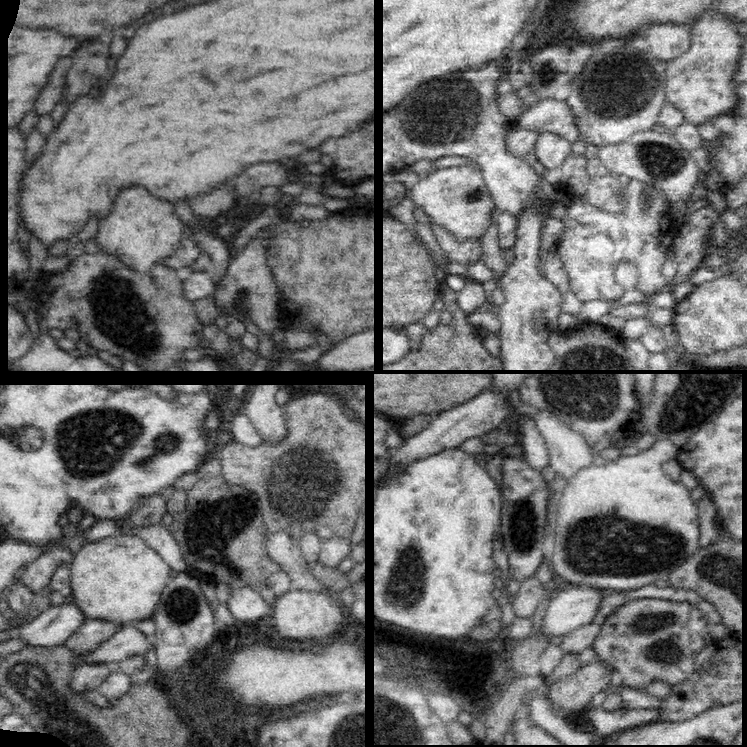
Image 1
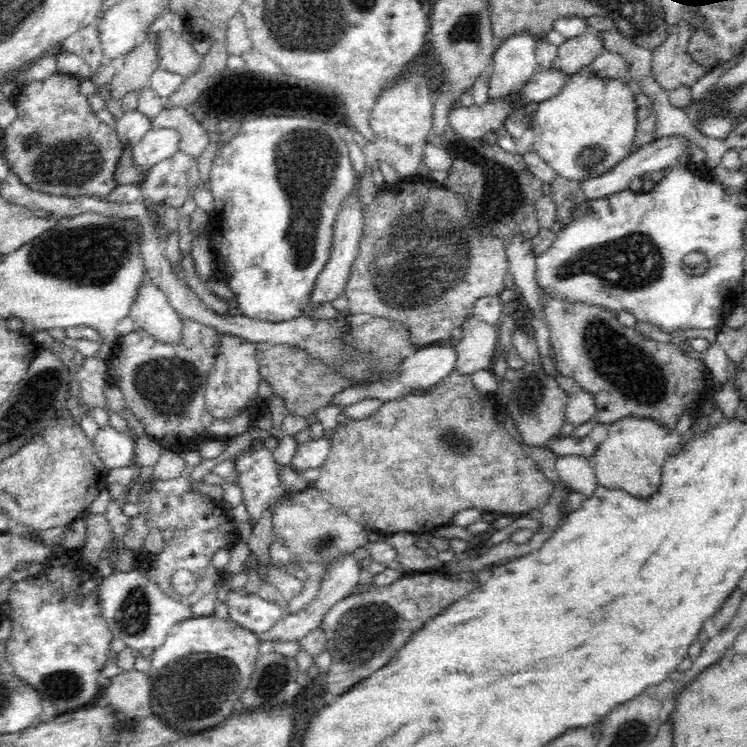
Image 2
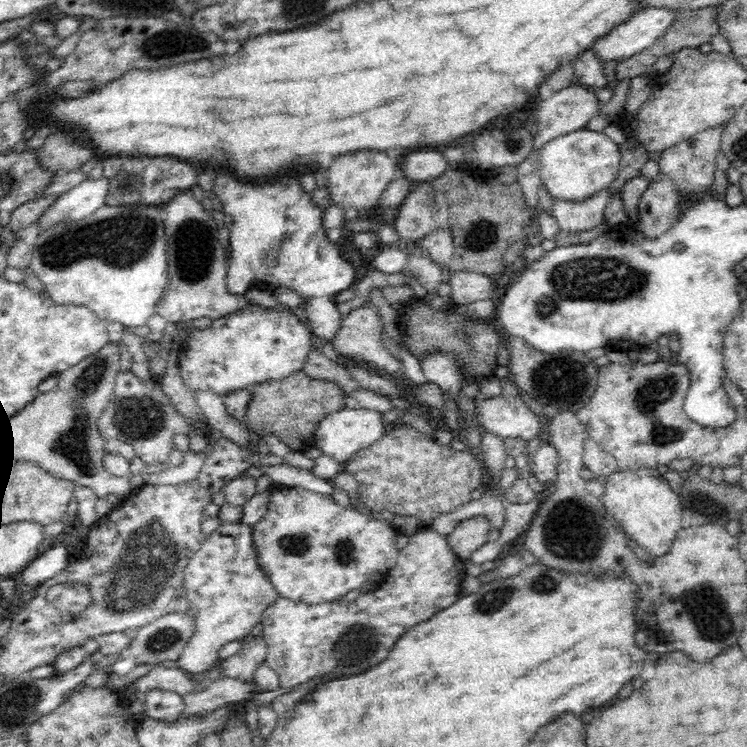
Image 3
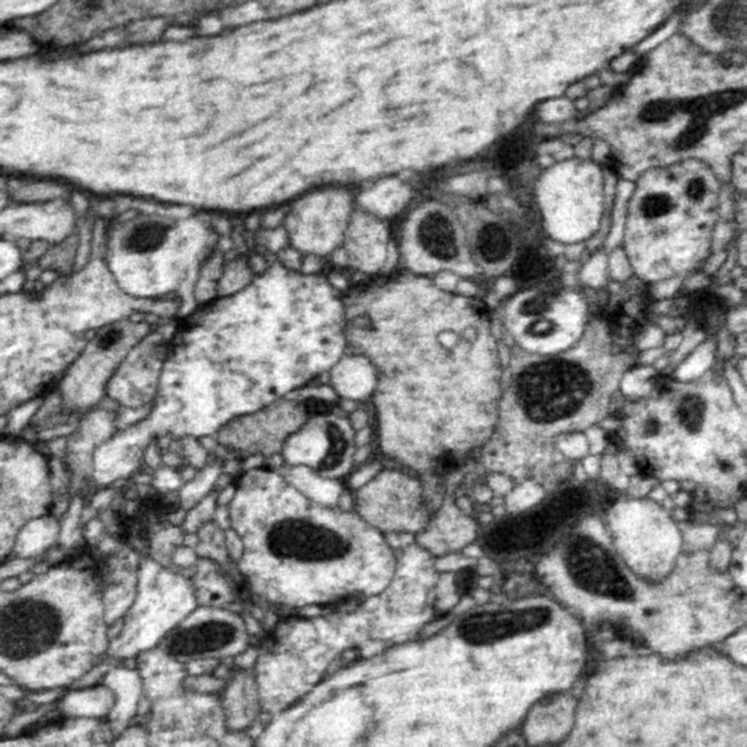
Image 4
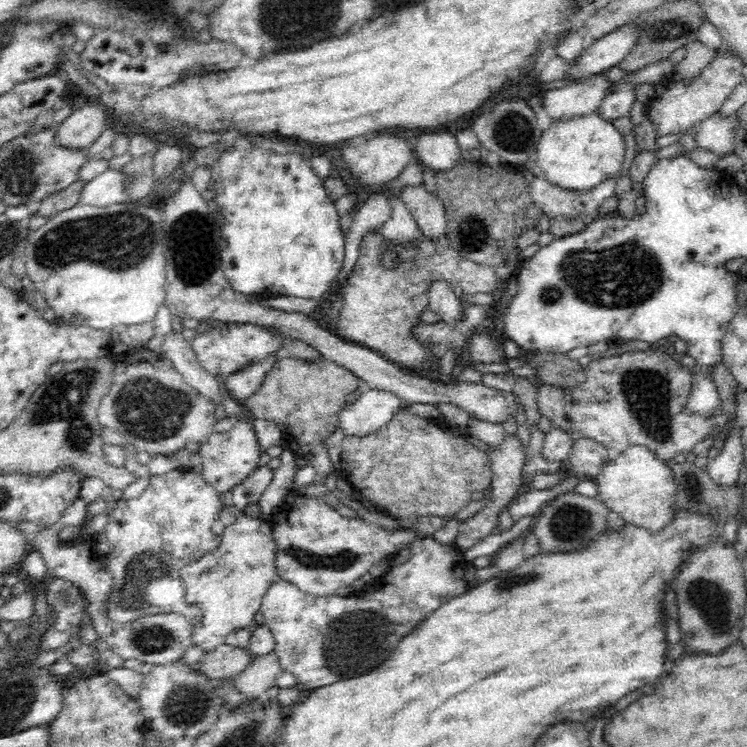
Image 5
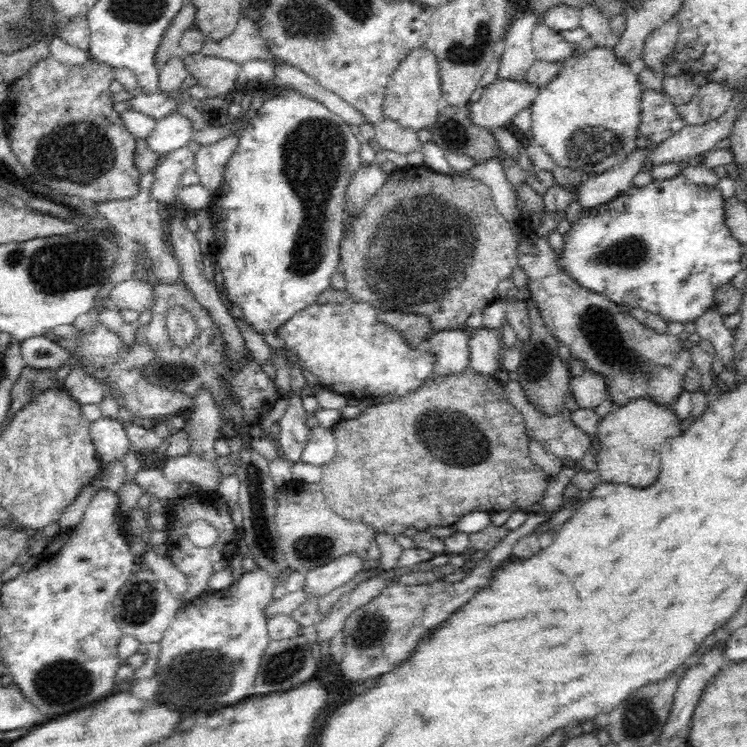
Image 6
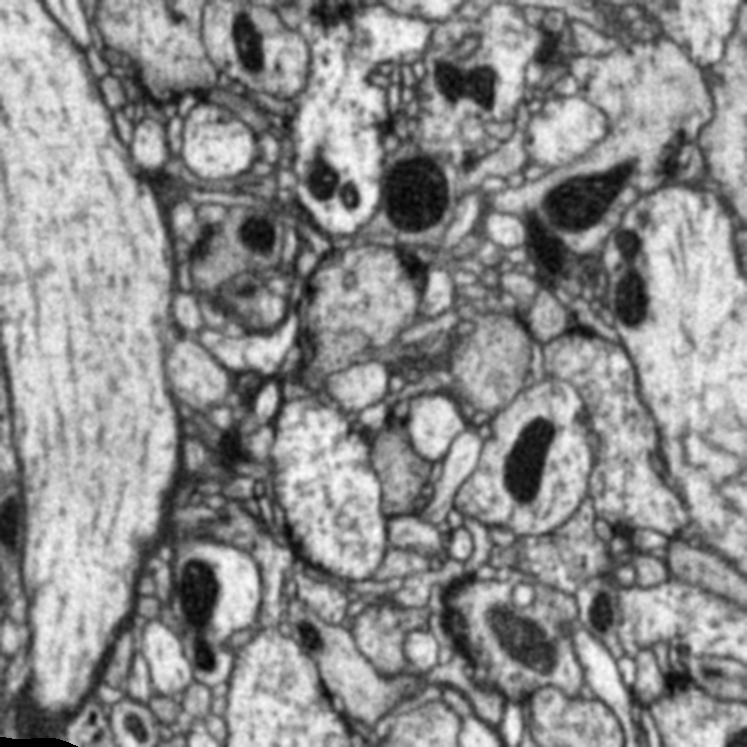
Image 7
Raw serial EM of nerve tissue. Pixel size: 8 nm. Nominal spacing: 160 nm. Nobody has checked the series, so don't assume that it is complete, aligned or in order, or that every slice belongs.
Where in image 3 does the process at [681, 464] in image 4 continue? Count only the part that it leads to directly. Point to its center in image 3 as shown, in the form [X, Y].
[638, 414]

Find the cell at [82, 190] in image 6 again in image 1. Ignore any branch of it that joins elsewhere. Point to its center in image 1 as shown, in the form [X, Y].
[648, 639]

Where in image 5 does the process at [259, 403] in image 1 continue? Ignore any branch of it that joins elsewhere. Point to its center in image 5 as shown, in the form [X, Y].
[442, 300]

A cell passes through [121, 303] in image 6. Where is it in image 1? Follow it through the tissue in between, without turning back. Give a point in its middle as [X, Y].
[567, 452]

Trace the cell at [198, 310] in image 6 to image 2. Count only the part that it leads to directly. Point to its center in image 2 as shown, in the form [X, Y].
[164, 385]

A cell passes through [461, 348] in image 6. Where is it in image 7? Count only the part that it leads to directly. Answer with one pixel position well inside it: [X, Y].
[433, 420]

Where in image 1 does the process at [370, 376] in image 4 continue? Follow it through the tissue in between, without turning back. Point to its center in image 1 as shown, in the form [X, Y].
[316, 480]

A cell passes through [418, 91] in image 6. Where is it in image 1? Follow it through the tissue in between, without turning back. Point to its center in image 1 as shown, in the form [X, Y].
[299, 614]

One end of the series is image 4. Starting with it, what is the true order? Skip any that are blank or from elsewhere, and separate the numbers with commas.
4, 7, 3, 5, 1, 2, 6

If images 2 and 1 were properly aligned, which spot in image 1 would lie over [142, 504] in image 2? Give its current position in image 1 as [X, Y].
[633, 282]

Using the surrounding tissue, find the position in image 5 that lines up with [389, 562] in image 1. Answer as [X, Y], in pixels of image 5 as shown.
[320, 189]

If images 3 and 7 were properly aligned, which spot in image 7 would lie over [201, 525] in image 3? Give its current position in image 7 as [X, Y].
[493, 569]

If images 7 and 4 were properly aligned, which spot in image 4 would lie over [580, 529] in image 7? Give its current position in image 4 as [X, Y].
[255, 604]

